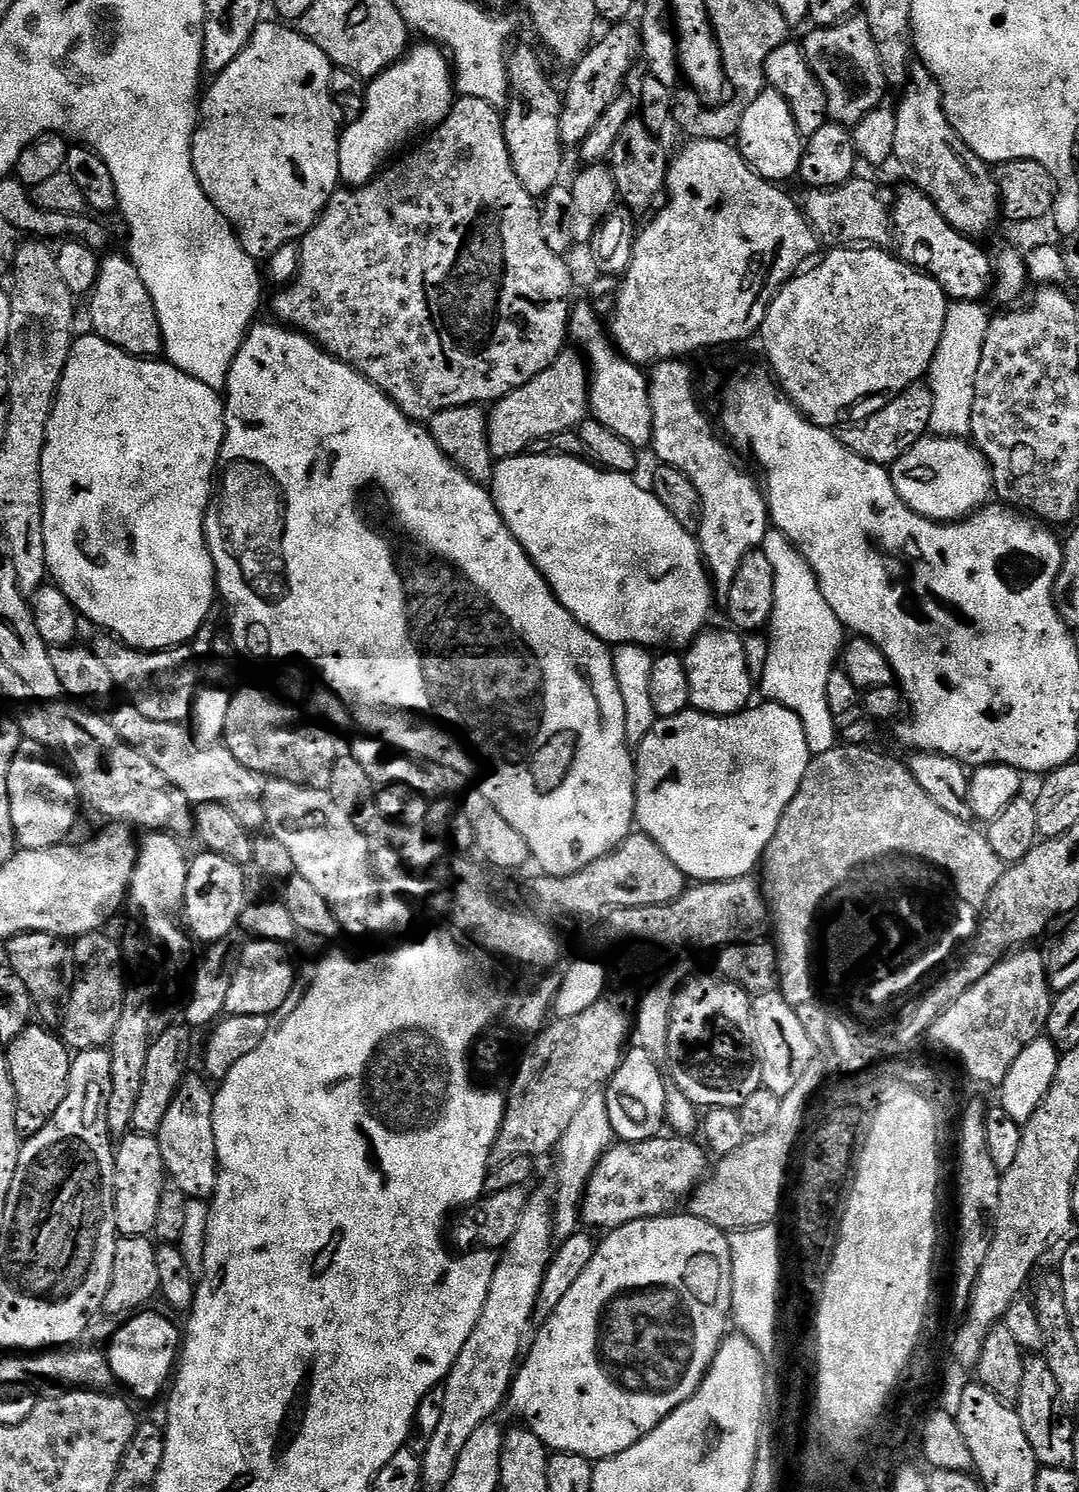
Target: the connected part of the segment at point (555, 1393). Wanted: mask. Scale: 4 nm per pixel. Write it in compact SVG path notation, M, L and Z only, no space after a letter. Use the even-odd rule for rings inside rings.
M669 1214L630 1222L621 1228L611 1229L605 1236L608 1237L597 1243L594 1258L590 1258L590 1266L582 1270L578 1282L574 1282L566 1298L562 1298L558 1310L550 1314L547 1322L539 1325L540 1333L537 1334L532 1349L530 1349L531 1344L527 1349L513 1379L512 1387L508 1389L506 1401L507 1411L512 1411L520 1419L517 1421L523 1422L529 1430L538 1434L541 1442L553 1453L578 1454L593 1462L609 1460L612 1456L622 1454L622 1450L630 1450L630 1446L634 1446L649 1432L653 1432L671 1412L678 1410L678 1406L685 1404L696 1393L705 1374L708 1373L709 1366L714 1362L721 1344L729 1335L728 1324L730 1328L732 1320L732 1255L730 1242L722 1229L710 1226L710 1222L702 1222L702 1218L694 1218L687 1214ZM596 1352L601 1352L608 1359L608 1368L616 1376L608 1376ZM635 1420L637 1428L632 1428Z

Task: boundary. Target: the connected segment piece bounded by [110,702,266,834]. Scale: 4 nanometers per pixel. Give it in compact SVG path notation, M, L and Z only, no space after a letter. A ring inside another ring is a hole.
M130 702L111 713L110 719L118 730L120 737L134 750L146 754L146 758L182 794L186 794L189 804L195 806L202 802L218 802L242 822L242 826L249 832L256 834L266 825L266 806L264 805L265 781L257 776L230 750L223 746L215 748L200 748L192 739L191 731L184 724L171 724L170 722L154 722L154 718L146 718L146 714L138 714L138 710Z

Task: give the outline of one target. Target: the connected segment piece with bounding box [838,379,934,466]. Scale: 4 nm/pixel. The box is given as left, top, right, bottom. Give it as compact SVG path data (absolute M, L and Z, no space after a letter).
M927 379L914 382L889 400L892 401L882 405L877 412L870 413L865 420L860 420L849 428L841 427L838 432L843 444L854 454L858 454L858 458L866 458L885 466L895 464L898 458L902 458L902 454L906 454L906 450L910 450L910 446L929 435L930 414L934 414L934 394Z

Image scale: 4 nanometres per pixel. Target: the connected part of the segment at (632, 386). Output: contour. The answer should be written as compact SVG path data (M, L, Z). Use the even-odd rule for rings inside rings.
M577 303L568 323L571 339L577 340L579 351L586 357L590 369L590 416L602 426L614 430L620 438L626 438L630 446L644 450L651 445L654 430L654 414L648 393L649 377L641 365L633 364L616 346L606 331L602 316L591 303Z

